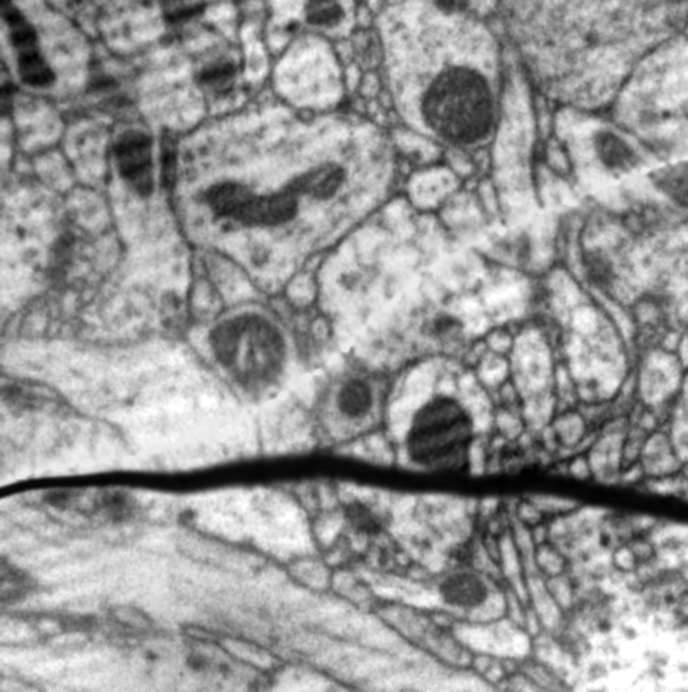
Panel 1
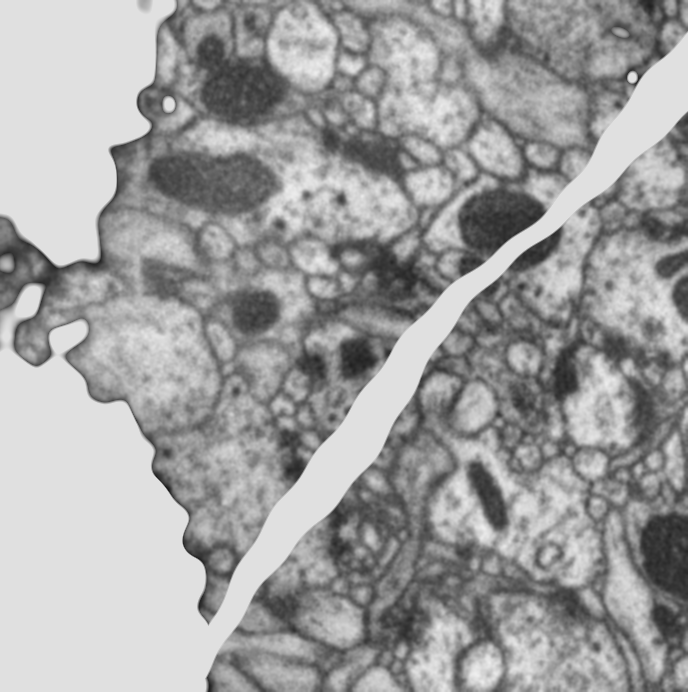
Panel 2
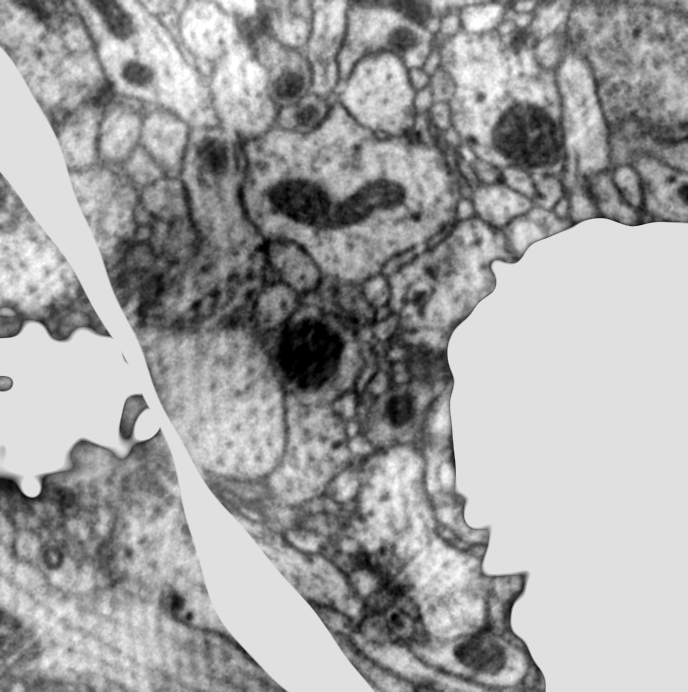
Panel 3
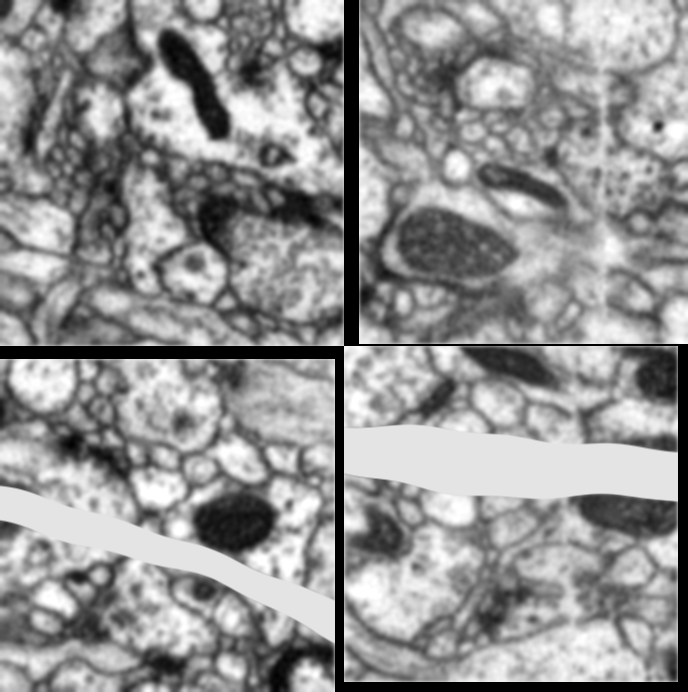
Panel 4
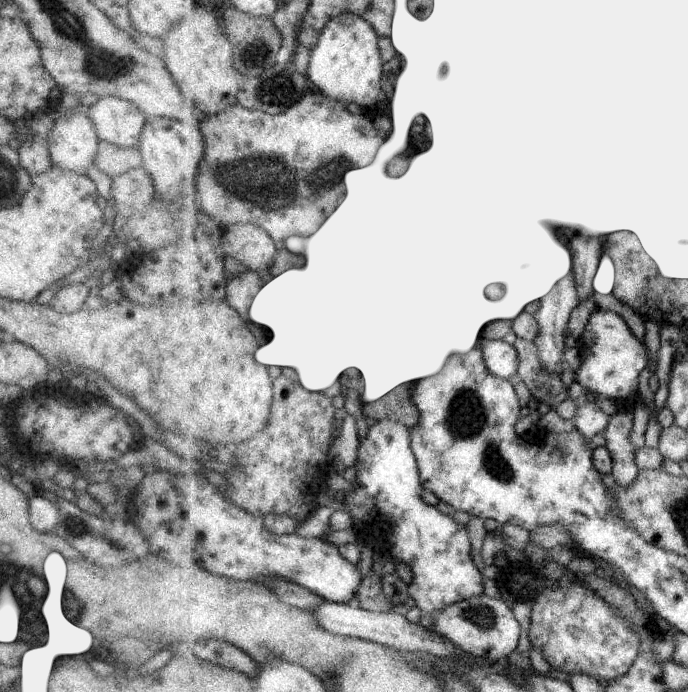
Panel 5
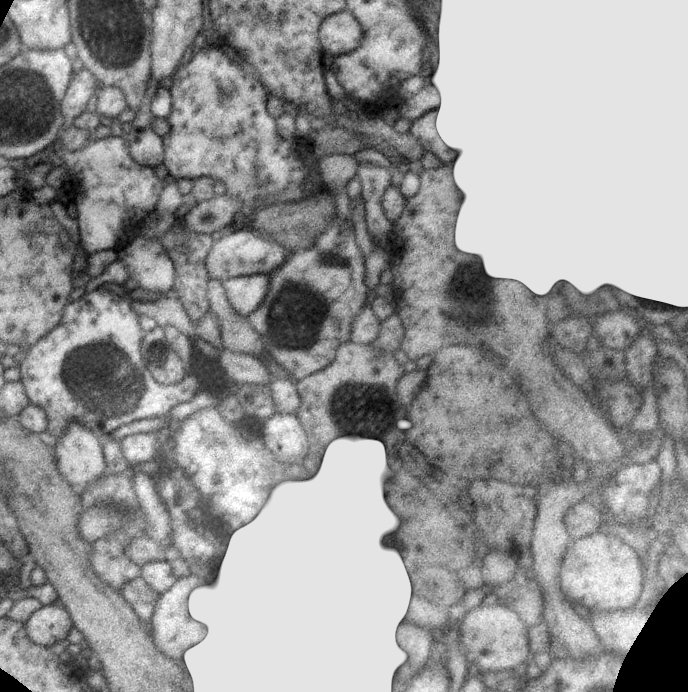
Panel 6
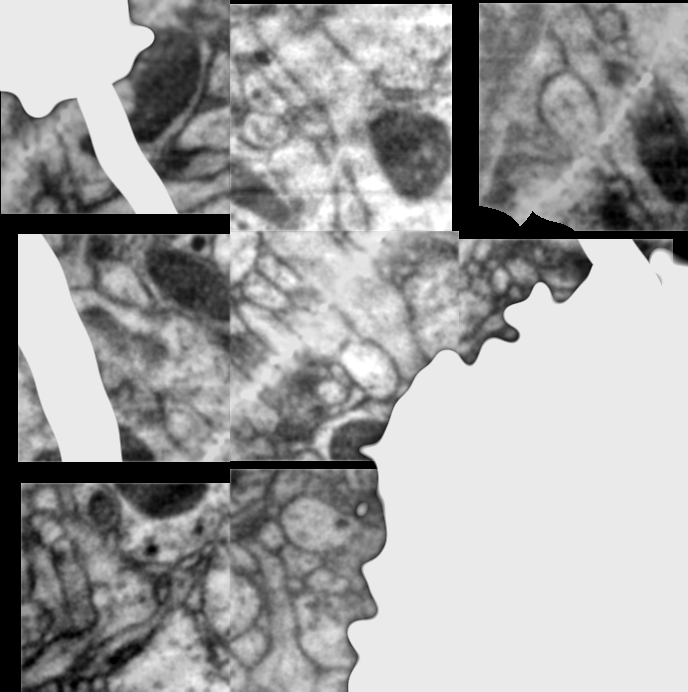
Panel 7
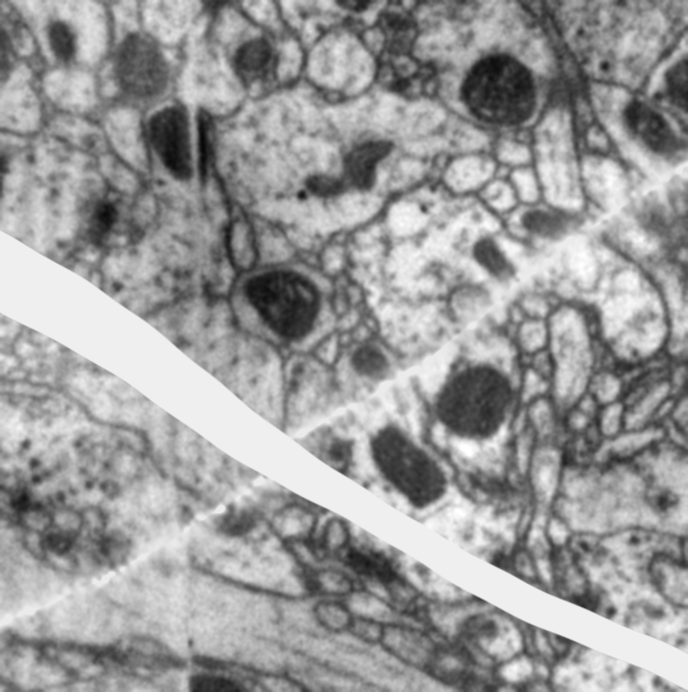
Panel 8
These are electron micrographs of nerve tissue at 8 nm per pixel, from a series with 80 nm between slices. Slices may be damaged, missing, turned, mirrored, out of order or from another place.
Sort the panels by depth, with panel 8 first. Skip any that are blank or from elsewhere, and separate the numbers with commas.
8, 1, 3, 5, 4, 2, 6, 7

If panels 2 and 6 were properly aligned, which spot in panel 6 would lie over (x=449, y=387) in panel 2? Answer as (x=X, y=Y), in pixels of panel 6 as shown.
(x=240, y=287)

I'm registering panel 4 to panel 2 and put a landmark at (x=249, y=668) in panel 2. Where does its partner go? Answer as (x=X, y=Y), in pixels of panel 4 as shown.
(x=686, y=282)

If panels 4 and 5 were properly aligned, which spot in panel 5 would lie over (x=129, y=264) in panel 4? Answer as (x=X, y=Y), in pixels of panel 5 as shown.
(x=418, y=616)

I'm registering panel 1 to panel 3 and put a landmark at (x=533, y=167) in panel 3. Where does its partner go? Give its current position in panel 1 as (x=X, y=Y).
(x=462, y=137)

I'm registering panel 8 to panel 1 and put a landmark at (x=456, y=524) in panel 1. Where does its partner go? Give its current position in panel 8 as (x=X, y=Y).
(x=486, y=542)

